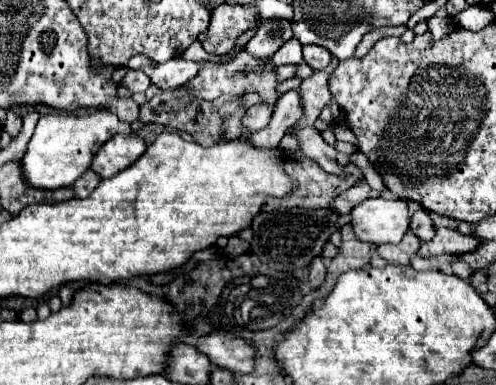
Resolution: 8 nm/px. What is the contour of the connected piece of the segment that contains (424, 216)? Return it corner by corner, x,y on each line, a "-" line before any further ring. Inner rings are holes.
424,208
414,212
412,214
412,222
410,222
410,230
424,242
432,240
436,230
434,230
434,224
432,224
432,218
430,218
430,212
426,212

